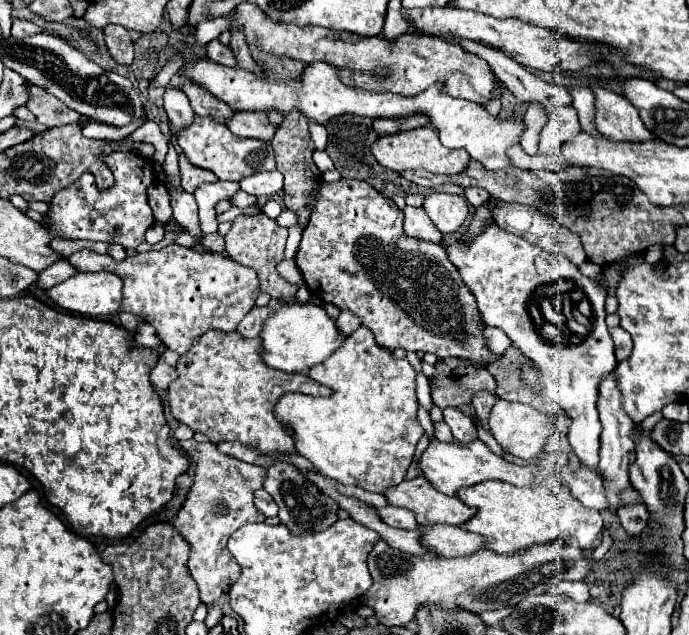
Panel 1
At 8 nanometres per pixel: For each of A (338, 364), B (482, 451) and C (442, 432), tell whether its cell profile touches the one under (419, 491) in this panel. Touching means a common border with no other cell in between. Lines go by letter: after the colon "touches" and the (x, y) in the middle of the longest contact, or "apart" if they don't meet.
A: touches (394, 485)
B: touches (436, 488)
C: apart

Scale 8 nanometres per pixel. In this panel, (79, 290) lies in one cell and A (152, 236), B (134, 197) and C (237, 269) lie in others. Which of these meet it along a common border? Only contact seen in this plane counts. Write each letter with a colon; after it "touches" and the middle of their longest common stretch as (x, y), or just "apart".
A: apart
B: apart
C: touches (111, 273)

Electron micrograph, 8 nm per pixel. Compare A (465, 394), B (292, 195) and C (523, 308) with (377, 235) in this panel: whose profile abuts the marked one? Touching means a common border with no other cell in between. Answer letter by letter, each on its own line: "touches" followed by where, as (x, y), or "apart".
A: touches (450, 357)
B: touches (309, 216)
C: touches (464, 283)

